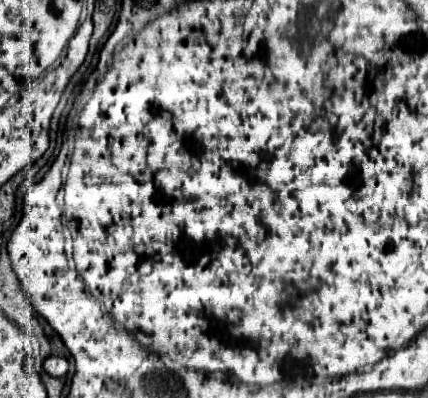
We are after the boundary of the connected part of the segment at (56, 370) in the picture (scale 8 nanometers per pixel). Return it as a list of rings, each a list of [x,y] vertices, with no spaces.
[[[48,357],[44,361],[44,371],[52,377],[64,377],[68,371],[68,361],[64,357]]]

